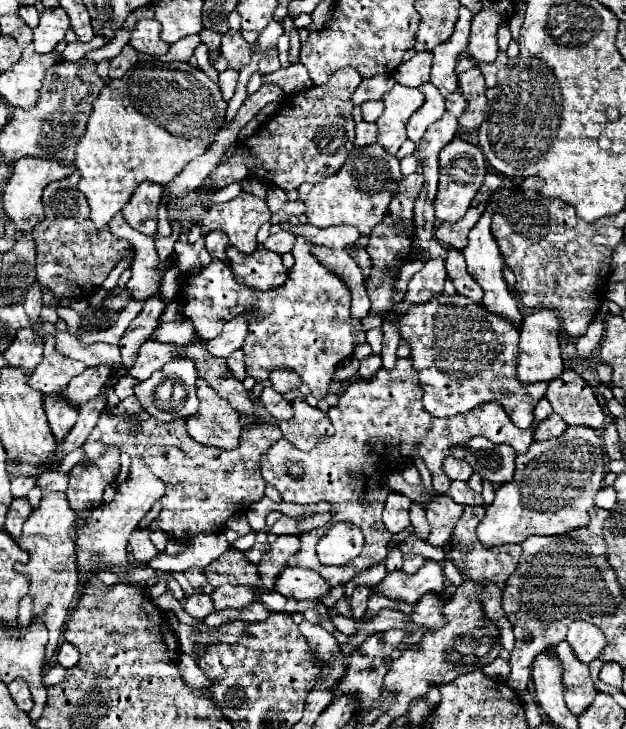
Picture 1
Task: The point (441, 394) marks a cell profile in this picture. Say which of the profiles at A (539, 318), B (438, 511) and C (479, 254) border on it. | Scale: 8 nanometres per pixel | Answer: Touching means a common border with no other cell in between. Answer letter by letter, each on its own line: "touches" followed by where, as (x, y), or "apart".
A: touches (516, 366)
B: apart
C: touches (499, 316)

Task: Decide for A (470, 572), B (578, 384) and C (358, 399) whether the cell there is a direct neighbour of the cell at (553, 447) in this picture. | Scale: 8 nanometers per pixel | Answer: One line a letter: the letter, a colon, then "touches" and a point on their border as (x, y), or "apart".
A: touches (476, 534)
B: touches (586, 426)
C: touches (527, 448)

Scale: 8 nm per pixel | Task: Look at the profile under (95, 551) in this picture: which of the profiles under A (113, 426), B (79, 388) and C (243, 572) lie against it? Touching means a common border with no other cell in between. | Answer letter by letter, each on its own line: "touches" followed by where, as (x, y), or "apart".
A: touches (153, 474)
B: apart
C: apart

